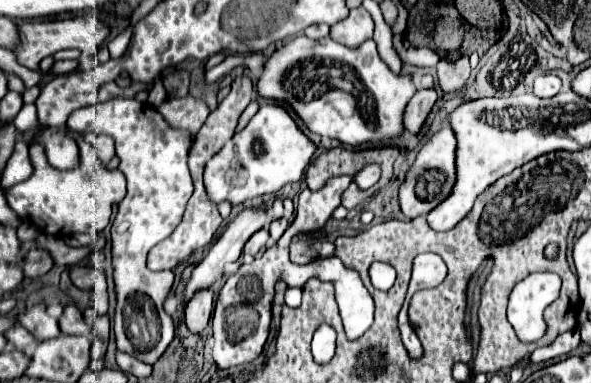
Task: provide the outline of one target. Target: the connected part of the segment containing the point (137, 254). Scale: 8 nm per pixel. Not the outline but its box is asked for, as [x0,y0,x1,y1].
[65,97,193,365]

